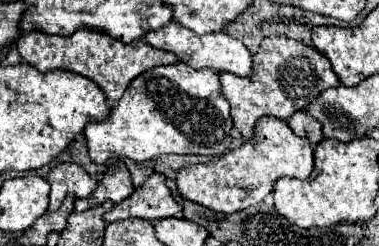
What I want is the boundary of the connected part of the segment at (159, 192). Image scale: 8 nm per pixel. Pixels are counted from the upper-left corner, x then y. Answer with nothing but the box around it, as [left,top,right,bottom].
[104,174,182,222]

